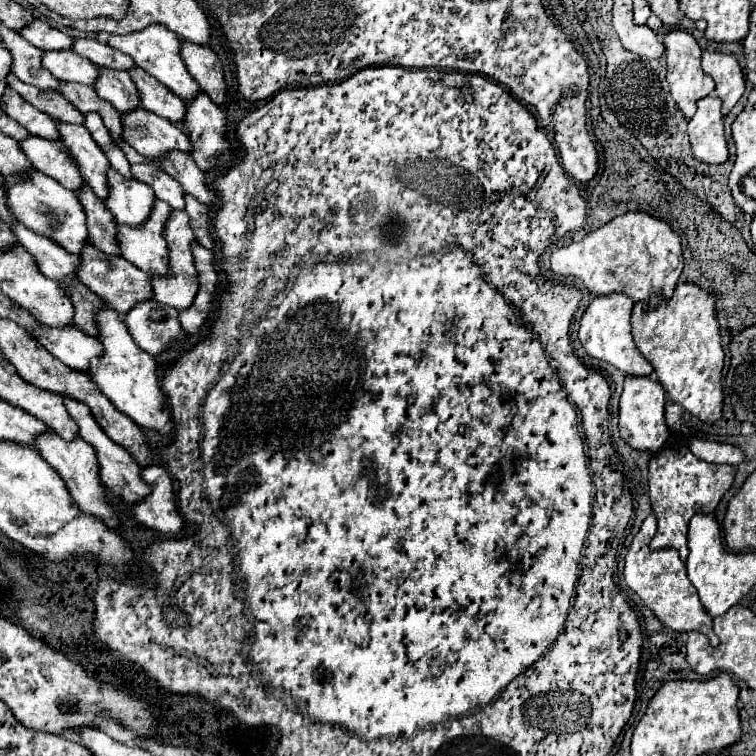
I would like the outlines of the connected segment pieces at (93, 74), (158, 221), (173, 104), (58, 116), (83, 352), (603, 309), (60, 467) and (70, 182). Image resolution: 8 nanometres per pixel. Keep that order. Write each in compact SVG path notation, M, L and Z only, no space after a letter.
M44 52L44 66L58 78L66 82L76 82L84 86L94 86L98 80L98 68L76 52Z
M156 200L150 222L134 230L134 226L118 226L118 244L122 256L130 260L134 266L144 270L150 276L166 276L168 274L168 246L164 240L164 226L172 214L172 208Z
M130 70L130 76L134 78L134 84L138 86L140 98L142 98L142 108L178 124L186 116L186 102L166 90L154 76L138 70Z
M14 74L8 76L8 86L12 90L16 90L34 108L46 112L54 120L68 122L68 124L84 124L84 116L80 114L80 110L76 110L60 92L42 94L42 90L34 90L34 86L26 86L24 82L18 82L18 78L14 78Z
M46 328L36 334L36 340L66 366L88 374L92 358L102 354L102 344L98 338L82 334L78 328Z
M608 294L608 296L594 296L590 306L586 308L582 320L580 320L580 342L586 348L586 352L598 360L604 360L618 370L630 374L630 376L650 376L654 370L650 362L640 354L640 350L634 344L634 338L630 334L630 314L632 314L634 300L626 298L626 294Z
M52 430L48 434L42 434L36 438L36 448L40 452L40 456L62 476L62 480L66 482L72 498L76 500L76 504L88 512L88 514L94 514L98 518L102 518L110 528L118 528L120 526L120 516L118 512L114 510L114 506L110 506L108 498L106 498L106 490L100 482L100 476L98 476L98 458L96 458L96 450L84 442L82 438L76 438L72 442L66 442L64 438L60 438L58 434L54 434Z
M30 136L26 142L20 144L24 154L30 158L36 170L42 174L54 178L64 188L76 192L84 186L84 178L78 170L78 164L74 162L72 154L64 146L64 142L46 142L44 138Z

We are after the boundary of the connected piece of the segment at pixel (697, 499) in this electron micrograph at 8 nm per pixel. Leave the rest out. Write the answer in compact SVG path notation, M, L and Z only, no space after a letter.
M662 448L656 456L652 456L648 486L650 486L650 504L658 518L658 532L650 542L650 550L676 548L680 552L680 558L686 560L688 556L686 532L688 532L690 518L698 510L710 512L712 508L716 508L722 496L730 490L734 476L736 476L734 466L704 462L696 458L688 448L686 450Z

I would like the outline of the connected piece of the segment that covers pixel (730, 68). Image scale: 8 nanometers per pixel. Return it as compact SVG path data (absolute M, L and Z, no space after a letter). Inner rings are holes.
M702 50L702 70L716 82L716 96L722 100L722 114L726 116L744 94L744 74L732 54Z

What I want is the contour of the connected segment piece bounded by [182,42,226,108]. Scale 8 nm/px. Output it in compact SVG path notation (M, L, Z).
M182 42L182 60L188 72L200 82L200 88L212 98L220 108L226 106L226 80L222 62L212 48L194 46L192 42Z

